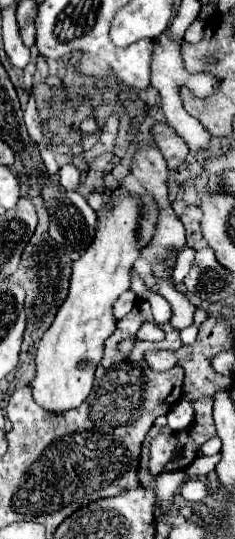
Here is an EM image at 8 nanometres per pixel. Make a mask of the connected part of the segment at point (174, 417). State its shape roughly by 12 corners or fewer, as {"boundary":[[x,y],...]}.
{"boundary":[[187,400],[167,414],[173,432],[185,430],[195,420]]}

